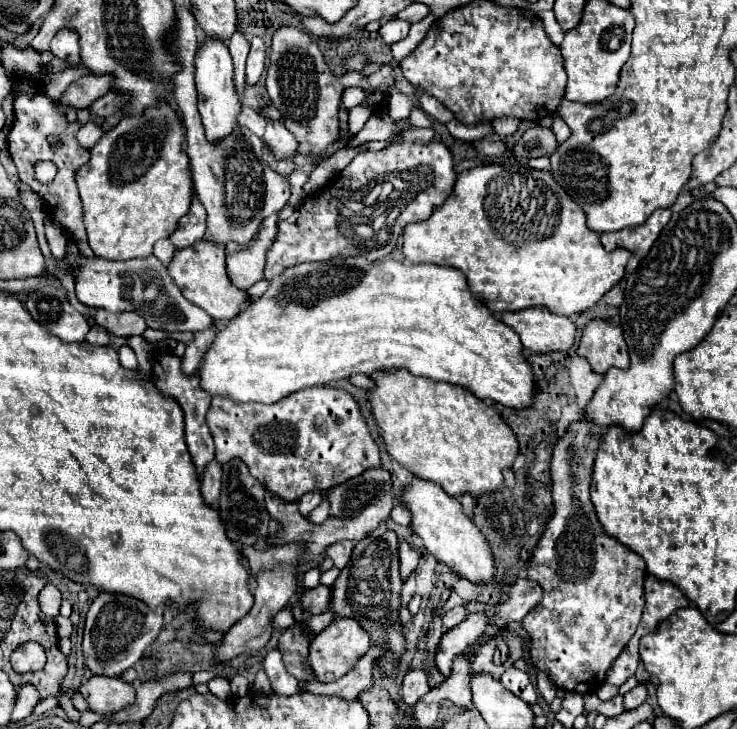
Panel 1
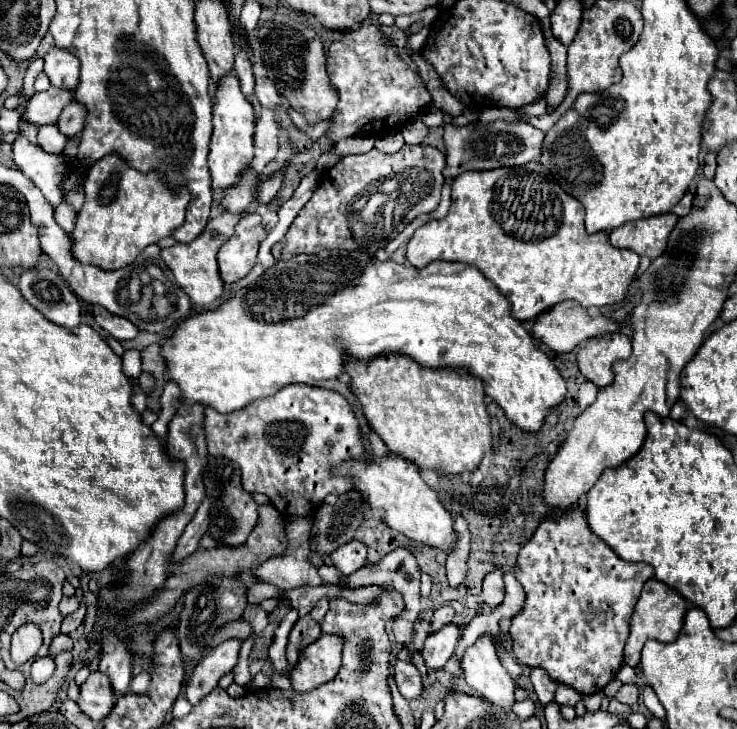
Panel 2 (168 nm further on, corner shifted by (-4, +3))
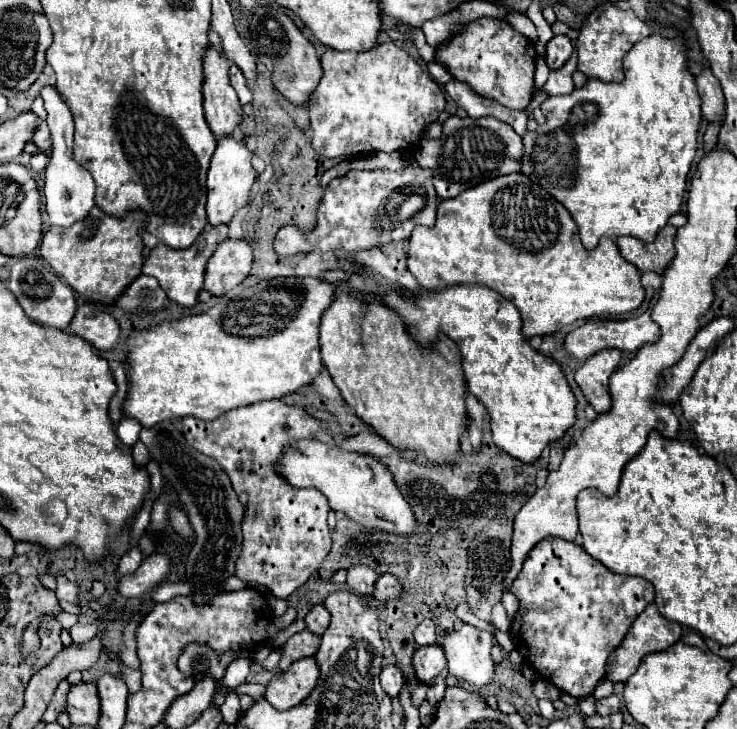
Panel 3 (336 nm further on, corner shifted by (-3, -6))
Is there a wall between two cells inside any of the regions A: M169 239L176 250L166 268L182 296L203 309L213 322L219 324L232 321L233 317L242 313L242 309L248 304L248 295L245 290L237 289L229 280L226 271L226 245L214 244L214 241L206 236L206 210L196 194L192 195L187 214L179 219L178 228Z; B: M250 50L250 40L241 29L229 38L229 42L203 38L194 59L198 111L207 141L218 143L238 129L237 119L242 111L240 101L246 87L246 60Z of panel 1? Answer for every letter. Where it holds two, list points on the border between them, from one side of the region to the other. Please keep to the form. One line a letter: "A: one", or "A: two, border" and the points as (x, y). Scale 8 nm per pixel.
A: two, border (206, 237), (187, 247), (176, 249)
B: two, border (227, 43), (226, 47), (233, 66), (233, 84), (240, 95)

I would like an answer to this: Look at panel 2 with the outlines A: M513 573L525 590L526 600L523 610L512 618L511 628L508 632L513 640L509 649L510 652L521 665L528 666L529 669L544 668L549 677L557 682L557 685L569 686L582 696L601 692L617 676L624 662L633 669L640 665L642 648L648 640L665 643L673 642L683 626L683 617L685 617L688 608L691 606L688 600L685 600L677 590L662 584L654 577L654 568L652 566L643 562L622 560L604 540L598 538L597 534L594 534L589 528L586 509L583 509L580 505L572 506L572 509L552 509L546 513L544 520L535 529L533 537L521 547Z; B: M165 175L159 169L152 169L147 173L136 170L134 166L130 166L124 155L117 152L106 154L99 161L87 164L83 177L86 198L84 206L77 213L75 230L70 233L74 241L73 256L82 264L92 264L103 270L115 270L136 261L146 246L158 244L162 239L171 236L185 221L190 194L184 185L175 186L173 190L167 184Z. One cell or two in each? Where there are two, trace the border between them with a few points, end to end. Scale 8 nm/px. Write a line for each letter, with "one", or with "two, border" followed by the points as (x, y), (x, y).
A: two, border (653, 577), (643, 585), (633, 608), (628, 636), (623, 646), (624, 661)
B: one

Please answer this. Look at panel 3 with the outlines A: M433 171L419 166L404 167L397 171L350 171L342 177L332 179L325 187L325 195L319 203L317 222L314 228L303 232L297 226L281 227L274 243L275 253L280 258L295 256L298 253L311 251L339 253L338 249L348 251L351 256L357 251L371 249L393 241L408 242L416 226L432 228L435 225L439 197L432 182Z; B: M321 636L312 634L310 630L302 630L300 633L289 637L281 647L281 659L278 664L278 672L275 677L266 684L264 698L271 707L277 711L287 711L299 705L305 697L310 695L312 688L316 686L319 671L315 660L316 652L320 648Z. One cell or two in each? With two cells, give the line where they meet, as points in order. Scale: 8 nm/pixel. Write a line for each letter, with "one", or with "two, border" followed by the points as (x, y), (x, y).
A: one
B: two, border (314, 658), (299, 658), (285, 670), (278, 671)

